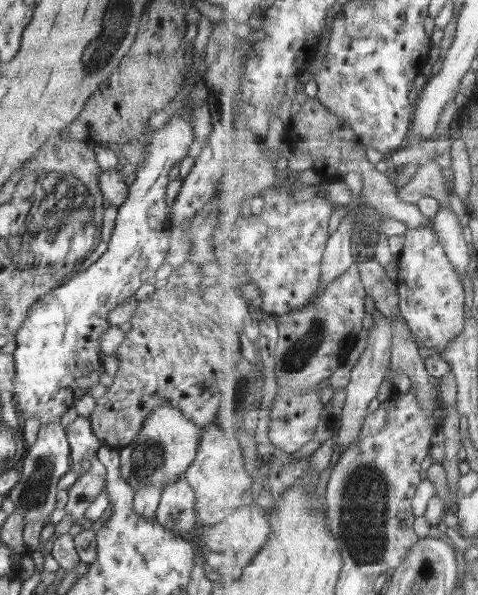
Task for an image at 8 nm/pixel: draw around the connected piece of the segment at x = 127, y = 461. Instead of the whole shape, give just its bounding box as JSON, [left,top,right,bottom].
[120,402,201,492]

